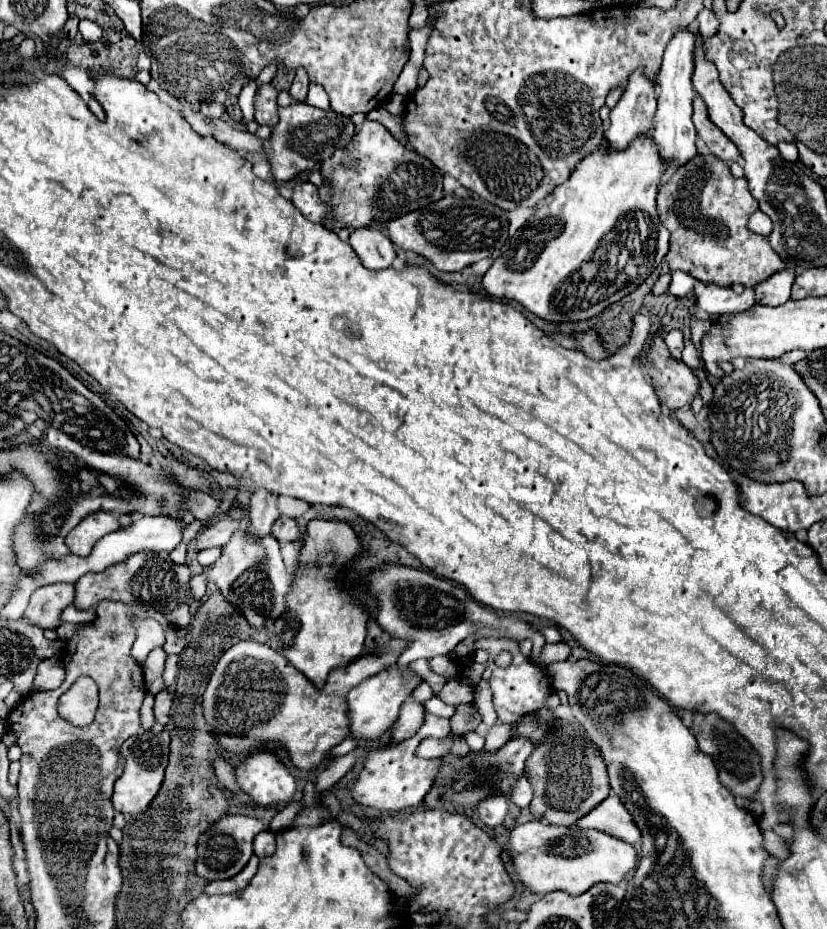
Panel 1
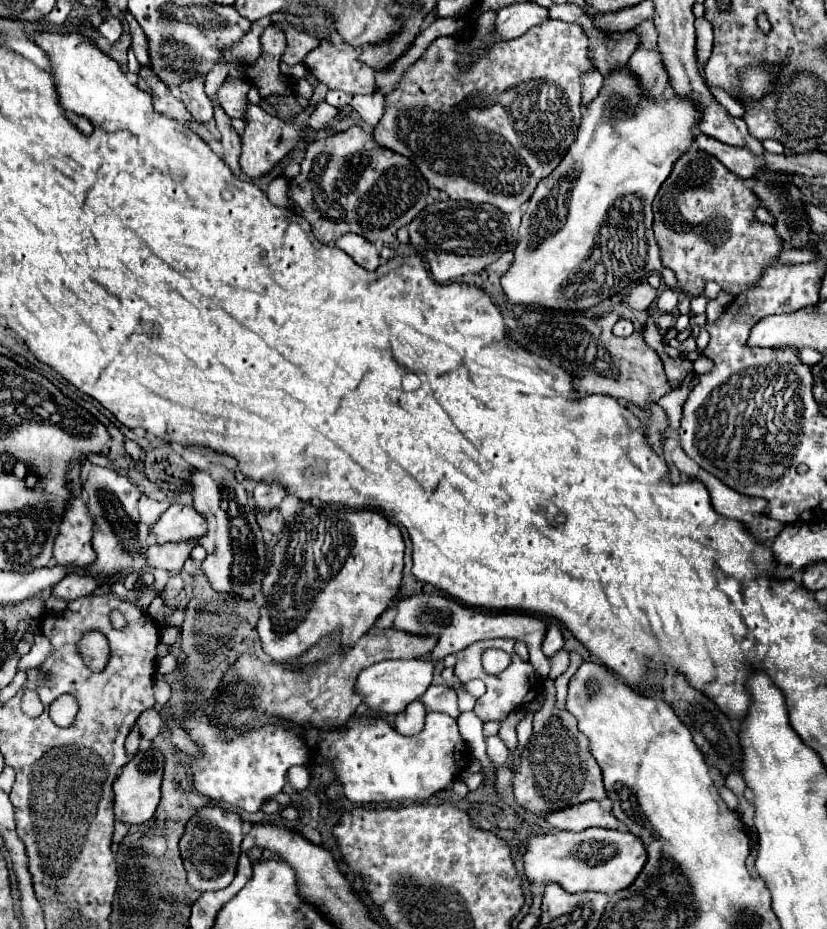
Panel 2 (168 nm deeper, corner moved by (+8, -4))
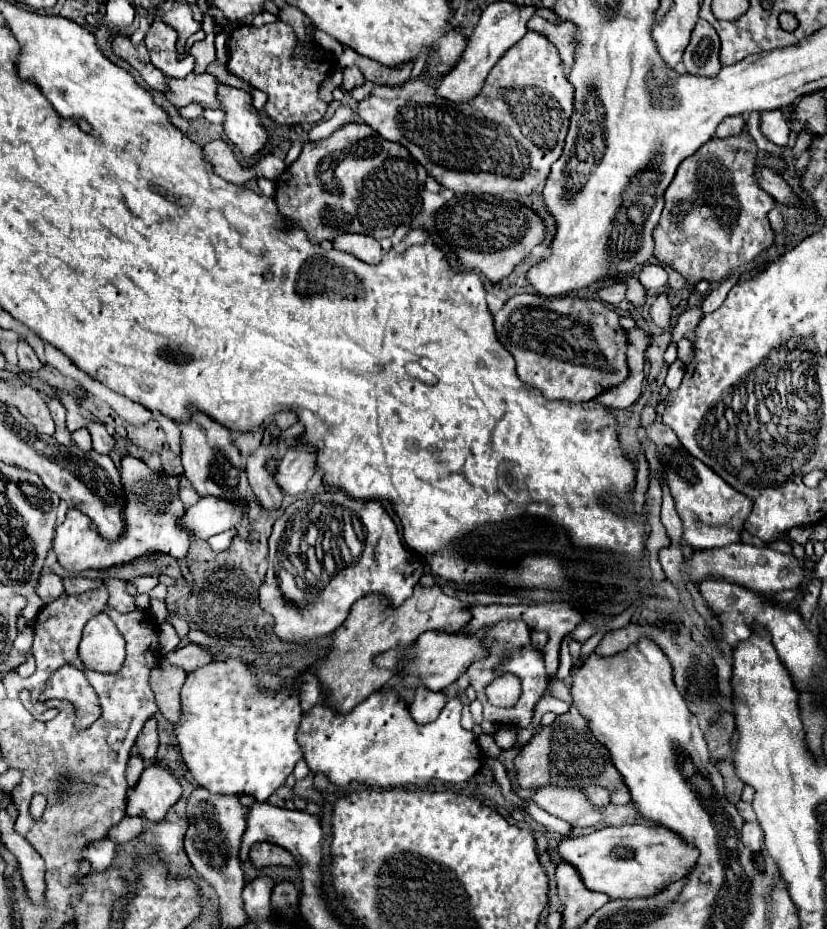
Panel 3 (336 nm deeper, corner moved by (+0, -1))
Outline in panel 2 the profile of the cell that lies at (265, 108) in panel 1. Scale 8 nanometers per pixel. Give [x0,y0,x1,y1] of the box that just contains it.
[216,77,250,119]

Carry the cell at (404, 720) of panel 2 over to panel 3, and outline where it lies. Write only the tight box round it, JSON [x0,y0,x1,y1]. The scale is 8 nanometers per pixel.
[408,688,446,724]

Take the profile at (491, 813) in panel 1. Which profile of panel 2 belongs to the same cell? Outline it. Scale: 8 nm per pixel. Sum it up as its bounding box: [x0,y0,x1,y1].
[486,737,508,767]

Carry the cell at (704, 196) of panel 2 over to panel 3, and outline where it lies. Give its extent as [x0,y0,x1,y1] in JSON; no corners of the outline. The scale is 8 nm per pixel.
[654,132,776,286]

